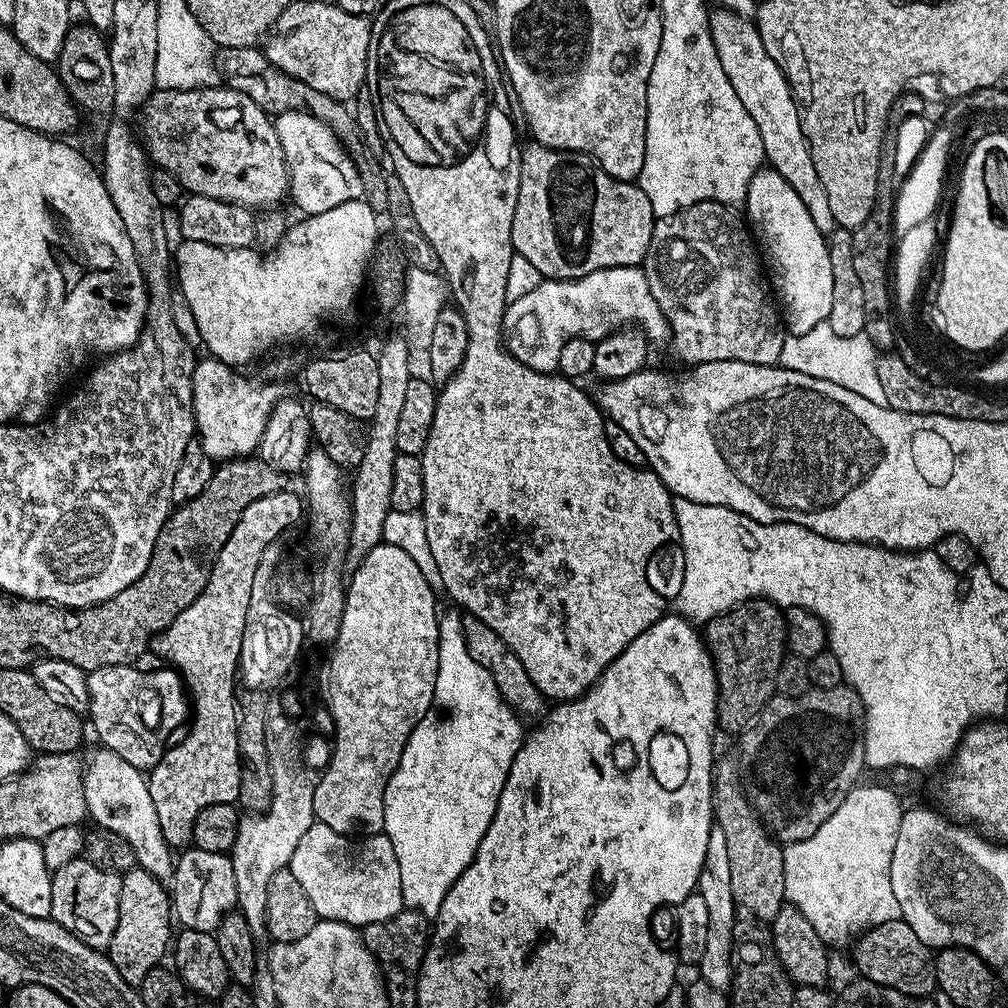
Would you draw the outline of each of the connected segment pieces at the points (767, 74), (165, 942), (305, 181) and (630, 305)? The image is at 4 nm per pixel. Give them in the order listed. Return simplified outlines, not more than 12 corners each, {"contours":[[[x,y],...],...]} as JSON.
{"contours":[[[709,11],[718,62],[814,226],[838,225],[792,87],[755,23]],[[145,868],[121,875],[108,961],[131,988],[165,959],[169,889]],[[309,112],[274,123],[290,200],[304,216],[366,186],[328,124]],[[640,266],[545,279],[504,310],[509,354],[557,371],[568,340],[667,341]]]}

